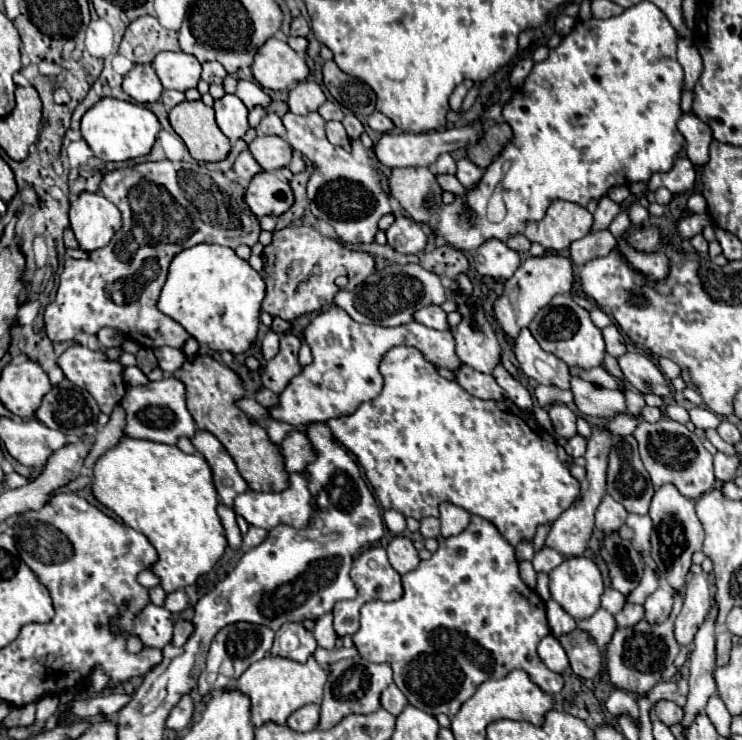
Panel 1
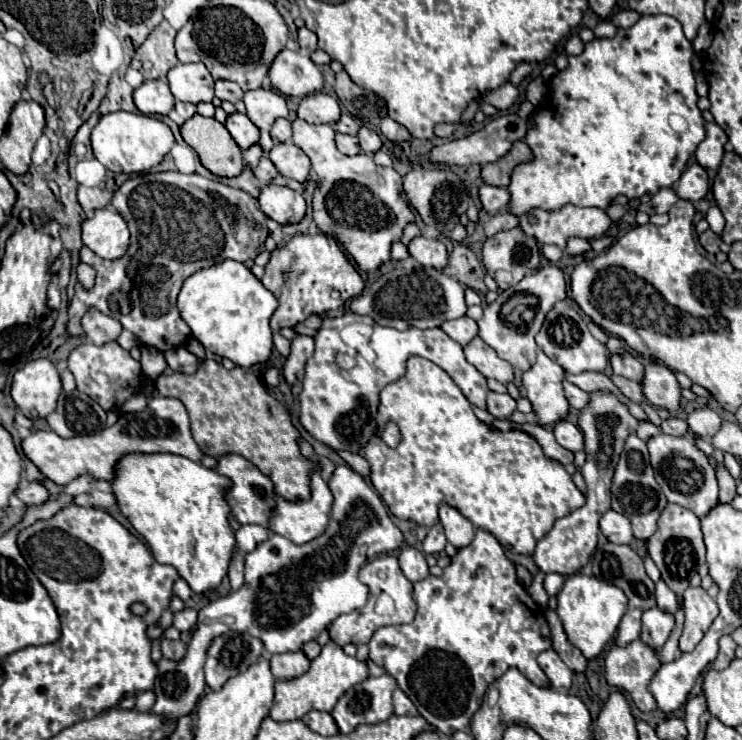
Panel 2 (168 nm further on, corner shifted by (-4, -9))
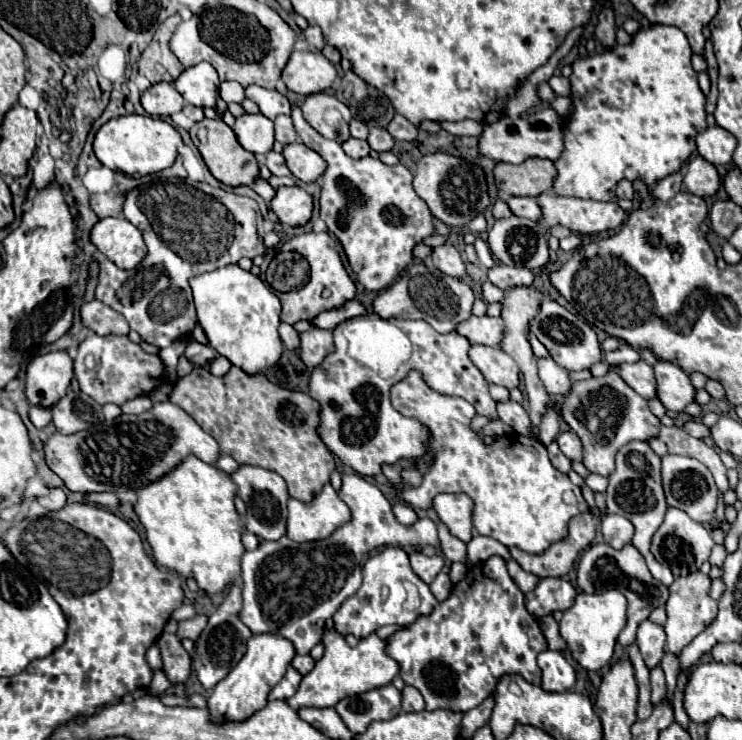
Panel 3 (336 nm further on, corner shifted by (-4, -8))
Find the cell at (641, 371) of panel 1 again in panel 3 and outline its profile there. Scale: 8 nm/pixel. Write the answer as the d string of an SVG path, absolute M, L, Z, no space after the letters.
M657 361L655 367L655 379L657 379L657 397L663 403L667 411L683 411L691 401L695 401L695 389L687 377L687 373L669 363L669 361Z

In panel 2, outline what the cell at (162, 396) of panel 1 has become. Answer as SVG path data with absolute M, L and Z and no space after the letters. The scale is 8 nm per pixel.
M165 396L151 398L143 412L119 416L119 420L111 428L105 428L91 436L61 438L53 430L37 430L23 440L23 452L49 480L53 480L59 486L67 486L81 474L87 474L95 480L113 482L117 462L121 460L121 456L129 452L137 452L137 454L169 452L169 454L185 456L193 462L201 462L203 458L203 452L199 450L197 442L191 436L189 416L185 406L179 400Z

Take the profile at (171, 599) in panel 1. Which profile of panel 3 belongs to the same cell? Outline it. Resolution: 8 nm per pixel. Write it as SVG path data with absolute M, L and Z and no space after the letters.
M195 615L193 619L179 621L179 631L177 631L177 635L195 641L195 639L201 635L201 631L205 629L205 625L207 625L207 615Z

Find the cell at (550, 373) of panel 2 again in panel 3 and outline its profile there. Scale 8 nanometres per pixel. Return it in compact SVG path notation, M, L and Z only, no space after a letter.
M547 405L547 411L545 411L545 415L541 419L541 427L539 427L541 429L539 441L543 445L549 445L551 441L555 441L555 437L559 433L559 421L561 421L561 417L559 417L555 405Z

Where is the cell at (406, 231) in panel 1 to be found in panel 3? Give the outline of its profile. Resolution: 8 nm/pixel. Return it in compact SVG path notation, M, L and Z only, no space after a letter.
M443 243L441 247L433 247L431 261L445 275L465 277L465 261L461 261L461 253L451 243Z

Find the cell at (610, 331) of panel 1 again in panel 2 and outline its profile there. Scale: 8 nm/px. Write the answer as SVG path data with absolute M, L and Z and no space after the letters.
M629 352L621 354L621 356L611 356L611 366L613 366L613 372L619 374L619 376L625 376L629 380L635 380L635 382L641 382L641 376L643 376L643 364L631 356Z

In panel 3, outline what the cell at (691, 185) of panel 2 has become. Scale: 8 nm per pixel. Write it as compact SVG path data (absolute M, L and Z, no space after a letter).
M697 155L687 165L687 171L683 177L683 187L685 187L685 191L689 191L697 197L707 197L707 195L717 193L717 189L721 187L721 179L719 179L717 169L709 161L705 161Z

